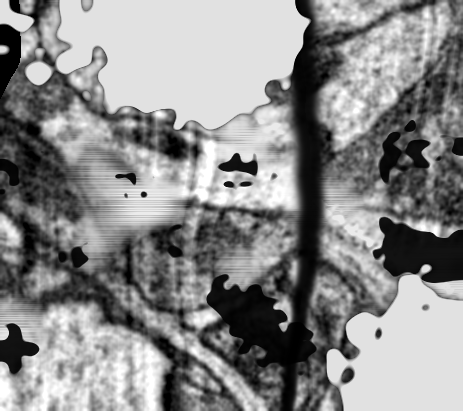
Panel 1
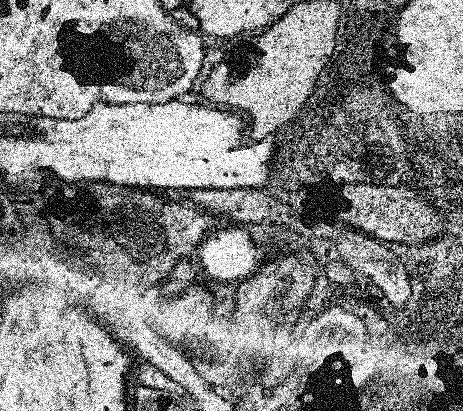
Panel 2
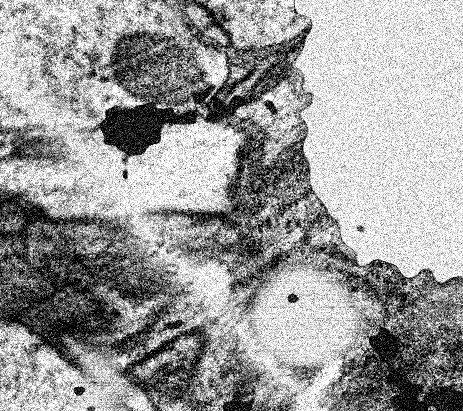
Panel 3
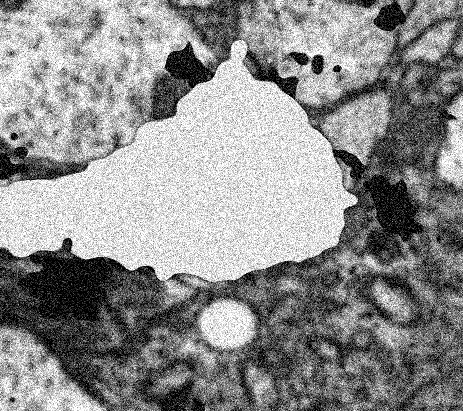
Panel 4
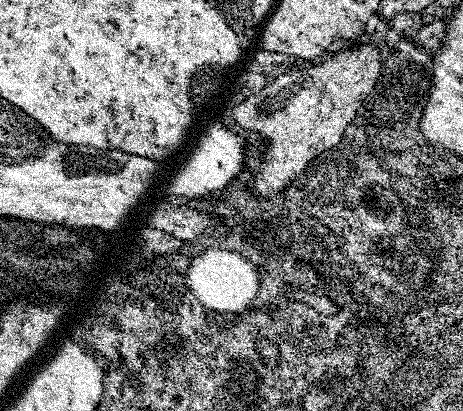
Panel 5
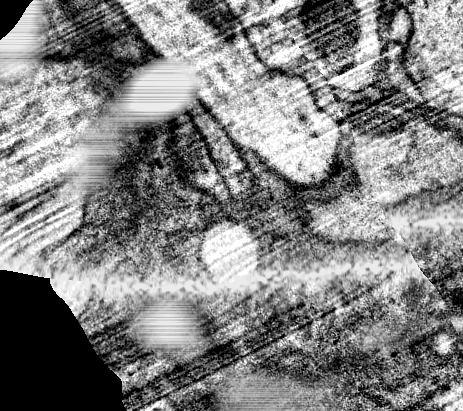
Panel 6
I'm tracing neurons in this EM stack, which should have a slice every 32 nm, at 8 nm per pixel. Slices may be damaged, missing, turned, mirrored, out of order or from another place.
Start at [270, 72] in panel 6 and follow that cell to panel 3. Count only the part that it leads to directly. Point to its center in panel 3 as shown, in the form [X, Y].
[192, 164]

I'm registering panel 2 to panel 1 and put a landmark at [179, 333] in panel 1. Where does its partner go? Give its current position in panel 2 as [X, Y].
[129, 324]

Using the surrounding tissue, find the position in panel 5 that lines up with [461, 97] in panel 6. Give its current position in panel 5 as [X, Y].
[323, 27]

